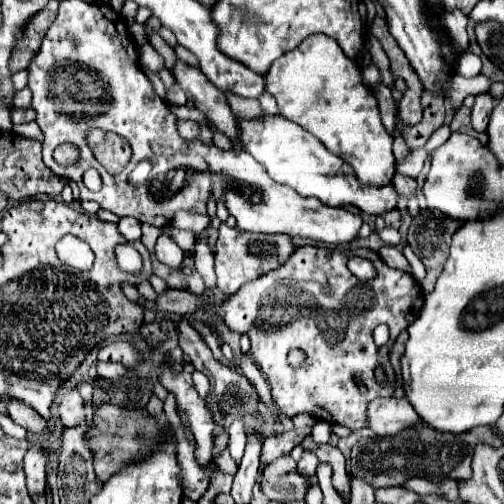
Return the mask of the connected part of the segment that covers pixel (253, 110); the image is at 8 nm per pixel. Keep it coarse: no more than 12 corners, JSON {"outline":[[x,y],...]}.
{"outline":[[226,93],[232,111],[240,117],[262,113],[256,99]]}

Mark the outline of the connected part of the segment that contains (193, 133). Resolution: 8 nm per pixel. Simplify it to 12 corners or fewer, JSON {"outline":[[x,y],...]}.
{"outline":[[178,121],[184,139],[196,139],[200,125],[194,121]]}

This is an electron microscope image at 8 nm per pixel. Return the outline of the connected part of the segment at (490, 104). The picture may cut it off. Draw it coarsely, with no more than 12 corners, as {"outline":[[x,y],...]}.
{"outline":[[490,93],[476,95],[472,107],[472,125],[486,131],[494,97]]}

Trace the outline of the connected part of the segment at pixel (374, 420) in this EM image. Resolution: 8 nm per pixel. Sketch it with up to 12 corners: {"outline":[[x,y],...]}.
{"outline":[[406,397],[368,403],[368,427],[394,435],[422,425]]}

